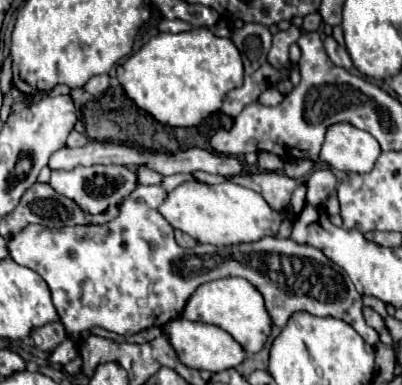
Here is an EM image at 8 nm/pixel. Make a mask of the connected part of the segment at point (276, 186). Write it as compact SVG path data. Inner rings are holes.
M256 173L256 175L236 175L230 181L254 189L260 193L274 211L288 207L292 191L298 187L298 181L288 179L284 173Z

